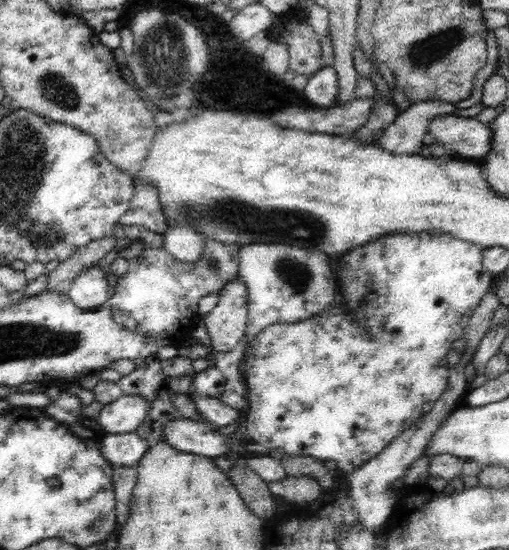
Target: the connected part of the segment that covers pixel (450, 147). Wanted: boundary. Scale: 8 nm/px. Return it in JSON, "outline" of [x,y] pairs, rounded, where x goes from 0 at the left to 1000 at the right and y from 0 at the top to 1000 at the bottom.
{"outline":[[[862,209],[843,220],[841,238],[870,262],[880,282],[900,282],[921,293],[945,293],[961,282],[965,233],[937,213]]]}

